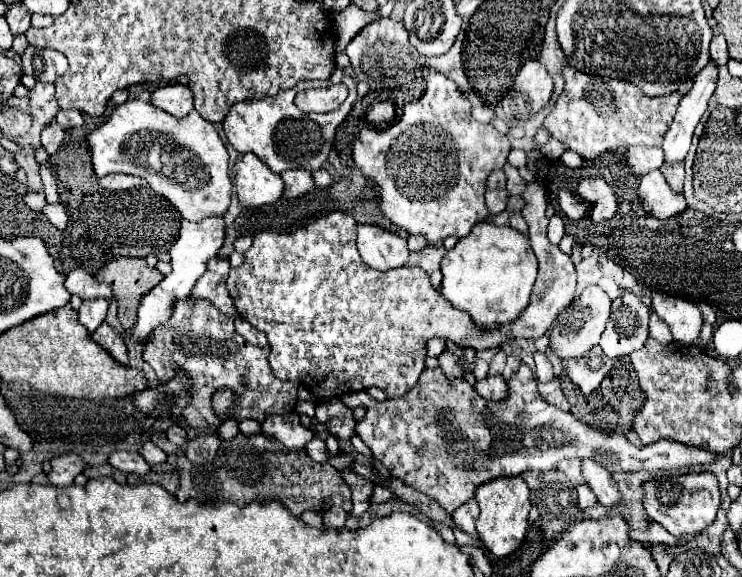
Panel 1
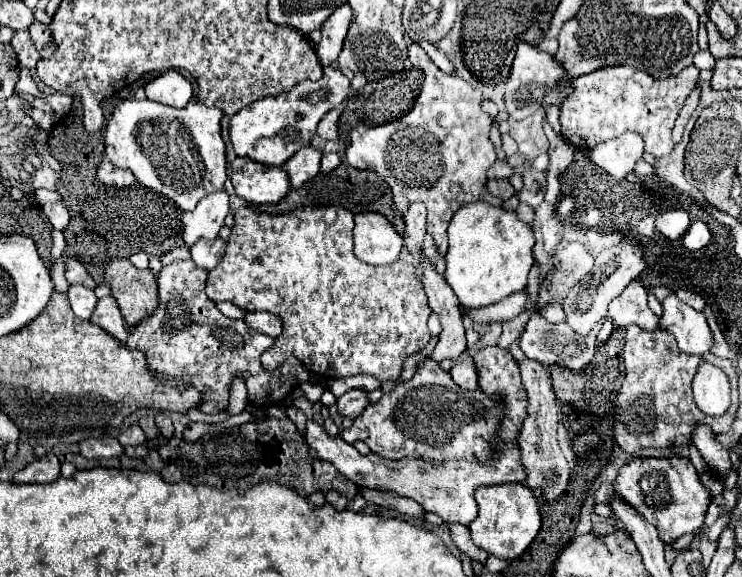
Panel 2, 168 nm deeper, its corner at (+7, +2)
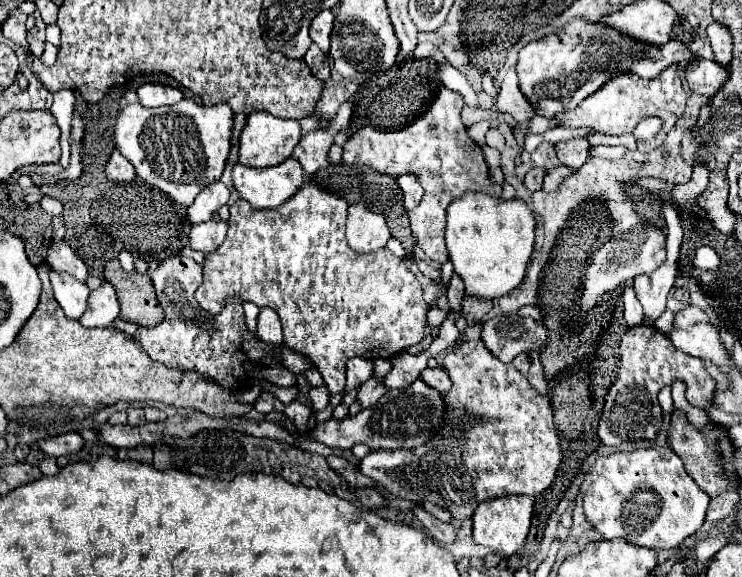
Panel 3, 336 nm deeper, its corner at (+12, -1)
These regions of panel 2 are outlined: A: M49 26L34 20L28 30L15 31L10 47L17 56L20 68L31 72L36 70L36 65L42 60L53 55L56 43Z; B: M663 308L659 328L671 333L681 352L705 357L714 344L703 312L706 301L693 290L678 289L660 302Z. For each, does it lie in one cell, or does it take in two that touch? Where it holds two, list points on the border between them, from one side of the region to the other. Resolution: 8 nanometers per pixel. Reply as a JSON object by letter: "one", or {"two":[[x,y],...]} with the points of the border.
{"A":{"two":[[28,30],[34,47],[41,58]]},"B":{"two":[[676,292],[692,308],[700,311]]}}

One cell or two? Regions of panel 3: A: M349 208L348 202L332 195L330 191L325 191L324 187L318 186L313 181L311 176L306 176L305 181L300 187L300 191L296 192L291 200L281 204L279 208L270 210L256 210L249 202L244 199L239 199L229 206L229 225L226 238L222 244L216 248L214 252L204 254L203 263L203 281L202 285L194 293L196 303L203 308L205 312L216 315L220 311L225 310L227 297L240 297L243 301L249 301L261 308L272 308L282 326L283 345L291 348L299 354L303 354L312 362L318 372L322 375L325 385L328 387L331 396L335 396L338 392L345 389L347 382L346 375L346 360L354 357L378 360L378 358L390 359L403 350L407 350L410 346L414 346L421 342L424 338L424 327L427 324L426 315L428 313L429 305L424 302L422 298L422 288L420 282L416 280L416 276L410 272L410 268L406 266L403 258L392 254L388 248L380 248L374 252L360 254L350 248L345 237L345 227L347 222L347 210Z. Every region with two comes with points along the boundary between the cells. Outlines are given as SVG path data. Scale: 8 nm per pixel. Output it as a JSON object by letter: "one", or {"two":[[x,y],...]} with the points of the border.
{"A":"one"}

